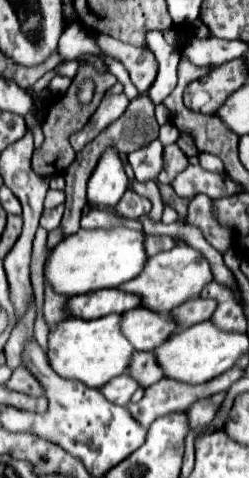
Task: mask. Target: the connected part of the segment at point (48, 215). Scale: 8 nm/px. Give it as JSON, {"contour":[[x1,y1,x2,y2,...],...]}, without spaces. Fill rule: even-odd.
{"contour":[[62,204,56,206,54,210,44,210,42,218,40,218,40,226,46,228,46,230,54,230,56,226,60,226,62,214,64,214,64,206]]}

